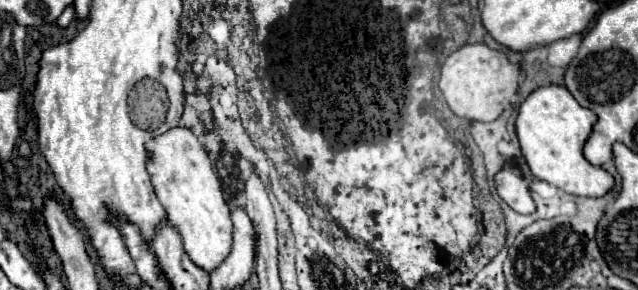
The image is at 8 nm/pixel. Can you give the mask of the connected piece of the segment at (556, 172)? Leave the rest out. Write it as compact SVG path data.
M550 84L536 88L520 104L516 118L516 134L520 140L520 150L526 164L530 166L530 172L538 180L554 184L556 188L574 196L590 196L590 198L604 196L612 188L614 178L606 170L592 166L582 156L582 146L590 136L596 118L598 116L588 108L582 108L564 86Z

